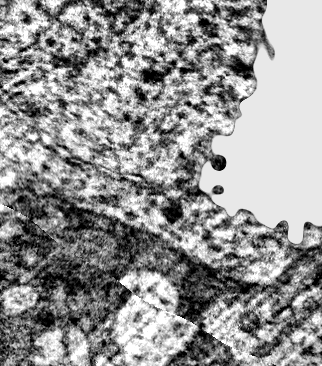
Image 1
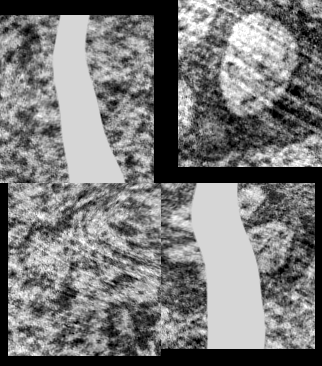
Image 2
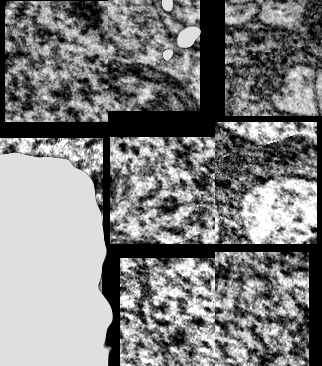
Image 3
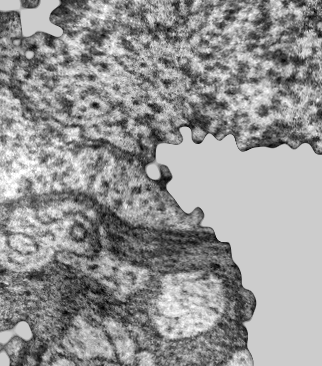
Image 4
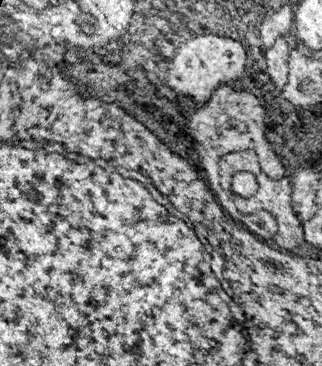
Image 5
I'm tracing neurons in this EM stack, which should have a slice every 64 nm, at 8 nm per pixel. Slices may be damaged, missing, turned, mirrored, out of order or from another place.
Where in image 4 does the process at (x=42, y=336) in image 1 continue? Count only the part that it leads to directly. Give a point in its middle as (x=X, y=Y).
(x=88, y=338)

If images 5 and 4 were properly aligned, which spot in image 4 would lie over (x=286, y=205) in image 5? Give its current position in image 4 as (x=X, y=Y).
(x=38, y=239)

